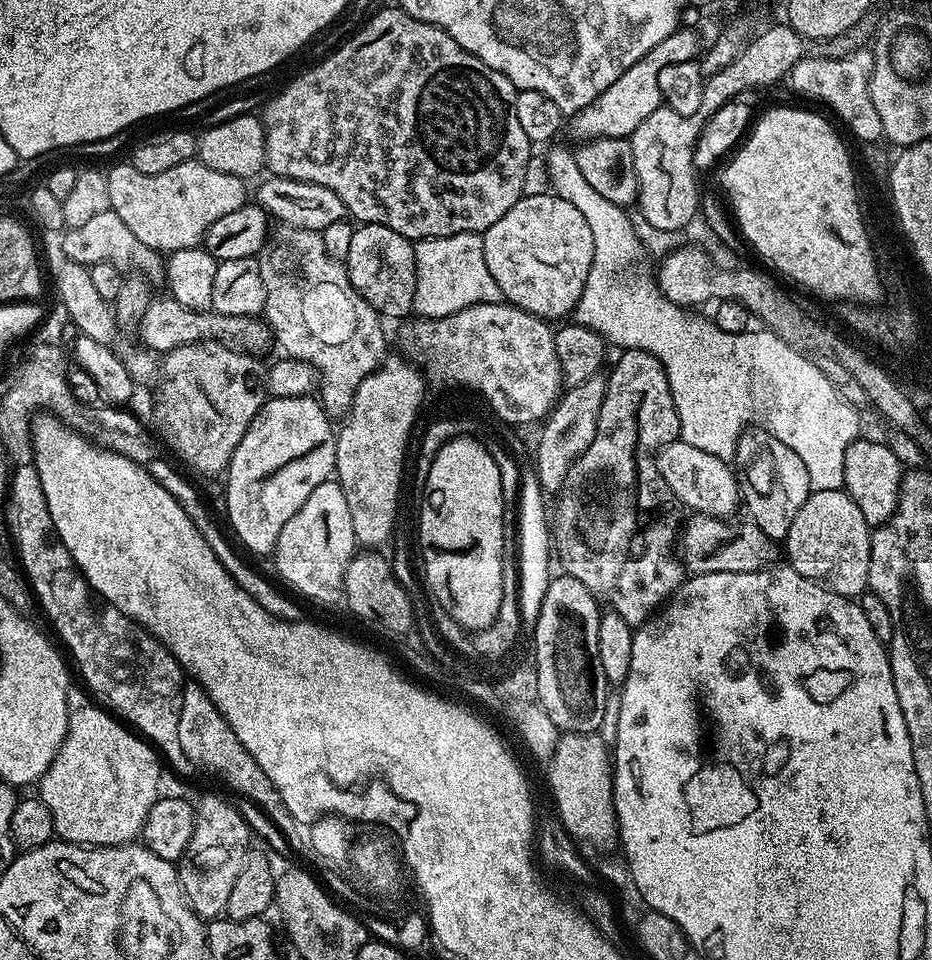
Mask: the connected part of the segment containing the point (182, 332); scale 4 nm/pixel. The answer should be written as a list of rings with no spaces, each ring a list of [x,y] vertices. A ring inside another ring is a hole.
[[[171,295],[154,298],[146,308],[142,316],[138,333],[139,343],[153,354],[163,354],[174,350],[178,346],[186,346],[203,340],[217,340],[220,344],[227,344],[229,348],[249,354],[261,354],[270,344],[270,329],[260,316],[231,316],[230,314],[218,314],[211,310],[199,312],[190,310],[186,306],[173,300]]]

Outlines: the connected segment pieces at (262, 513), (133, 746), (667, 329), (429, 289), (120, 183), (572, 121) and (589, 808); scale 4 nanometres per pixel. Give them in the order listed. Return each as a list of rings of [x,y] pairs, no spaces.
[[[315,395],[294,398],[265,399],[264,405],[242,434],[242,442],[234,450],[228,463],[228,520],[236,536],[252,552],[264,556],[275,549],[282,526],[302,510],[302,502],[310,498],[314,486],[322,486],[336,470],[336,432],[334,424]]]
[[[73,707],[71,709],[68,718],[68,733],[66,734],[66,738],[58,750],[56,760],[50,762],[46,774],[38,782],[38,789],[40,788],[38,798],[46,806],[46,810],[50,810],[53,833],[55,833],[63,843],[79,844],[81,846],[115,846],[118,844],[130,844],[143,833],[146,814],[150,814],[150,806],[154,806],[154,802],[161,795],[160,764],[162,765],[162,760],[155,747],[149,744],[147,740],[138,738],[137,733],[133,731],[131,727],[125,726],[113,713],[105,710],[103,707],[95,707],[96,708]]]
[[[571,147],[551,148],[547,149],[551,191],[582,213],[582,218],[586,218],[586,223],[590,225],[590,235],[594,237],[594,258],[590,262],[590,274],[586,274],[586,286],[574,309],[575,323],[594,330],[609,345],[617,344],[617,349],[642,350],[646,354],[654,354],[654,358],[662,362],[670,382],[670,394],[678,410],[679,439],[728,462],[735,457],[740,433],[759,421],[756,420],[759,416],[764,416],[763,427],[774,438],[790,446],[802,462],[806,462],[811,491],[843,488],[846,450],[861,435],[862,416],[844,401],[834,386],[830,386],[830,378],[822,374],[819,363],[815,359],[807,360],[803,351],[793,348],[773,332],[749,330],[726,334],[726,330],[722,330],[709,317],[707,320],[704,316],[691,316],[688,313],[691,311],[669,302],[650,272],[632,272],[632,267],[640,260],[642,247],[628,217],[629,209],[609,202],[603,194],[594,190],[594,186],[590,186],[590,182],[586,182]]]
[[[463,232],[449,236],[431,236],[429,240],[417,240],[416,285],[412,312],[417,317],[437,320],[446,318],[463,308],[479,304],[498,304],[502,297],[494,274],[486,270],[484,238],[479,232]]]
[[[199,158],[178,162],[178,166],[162,174],[142,174],[142,170],[134,170],[131,162],[124,162],[107,169],[106,175],[110,190],[110,211],[126,222],[126,227],[133,232],[134,238],[138,238],[138,242],[161,254],[197,247],[203,241],[204,232],[210,230],[218,218],[238,210],[250,196],[249,190],[247,192],[244,189],[245,181],[241,177],[222,174],[222,170],[210,170],[210,166],[206,166]]]
[[[688,26],[677,28],[674,34],[670,34],[670,38],[658,42],[658,46],[650,50],[650,54],[634,62],[634,66],[630,66],[630,70],[622,74],[622,78],[606,86],[606,90],[602,90],[602,94],[598,94],[598,98],[594,98],[590,106],[575,112],[567,121],[566,128],[567,131],[568,128],[572,131],[576,142],[597,140],[603,136],[631,137],[632,132],[638,130],[638,126],[642,126],[642,122],[646,122],[650,114],[654,114],[654,110],[662,107],[662,85],[658,82],[658,70],[662,70],[662,66],[695,61],[701,55],[700,36],[692,31],[696,30]]]
[[[566,732],[560,737],[551,760],[547,761],[548,784],[556,799],[555,815],[576,842],[585,840],[592,848],[616,848],[620,839],[620,826],[616,822],[616,807],[612,797],[614,760],[610,748],[604,745],[603,735],[595,732]]]

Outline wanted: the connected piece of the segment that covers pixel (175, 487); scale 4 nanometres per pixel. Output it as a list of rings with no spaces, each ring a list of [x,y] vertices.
[[[157,458],[151,460],[146,467],[150,474],[150,478],[154,478],[154,482],[158,482],[158,486],[162,486],[162,490],[166,490],[170,494],[170,498],[174,498],[174,502],[178,502],[178,506],[182,506],[182,510],[186,510],[190,522],[194,522],[194,526],[198,526],[202,538],[206,538],[210,550],[214,550],[218,562],[222,562],[222,566],[230,573],[230,575],[232,575],[232,580],[236,584],[245,588],[246,591],[249,592],[249,594],[251,594],[251,596],[259,602],[270,615],[276,616],[279,620],[301,619],[302,612],[300,612],[299,606],[291,600],[291,598],[293,599],[291,595],[288,595],[289,597],[283,596],[274,585],[267,584],[267,582],[264,581],[254,569],[247,568],[247,566],[236,557],[236,552],[230,545],[228,545],[227,538],[216,529],[215,522],[208,517],[208,512],[204,509],[204,504],[200,501],[200,496],[196,493],[195,486],[192,485],[191,482],[188,481],[170,461],[163,460],[163,458]]]

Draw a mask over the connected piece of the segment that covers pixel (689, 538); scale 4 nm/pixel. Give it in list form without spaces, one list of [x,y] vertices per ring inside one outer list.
[[[692,514],[683,521],[678,532],[678,556],[692,574],[746,574],[761,572],[777,559],[777,541],[769,540],[763,530],[751,522]]]

